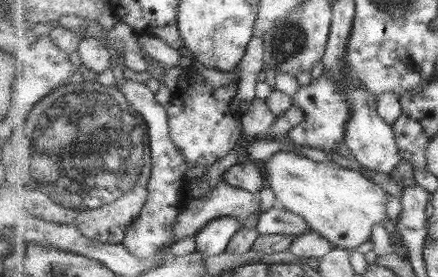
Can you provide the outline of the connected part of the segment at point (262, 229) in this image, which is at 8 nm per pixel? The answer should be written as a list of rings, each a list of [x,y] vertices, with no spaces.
[[[278,205],[262,212],[258,217],[256,229],[261,235],[292,235],[301,236],[312,230],[304,217],[292,213]]]

